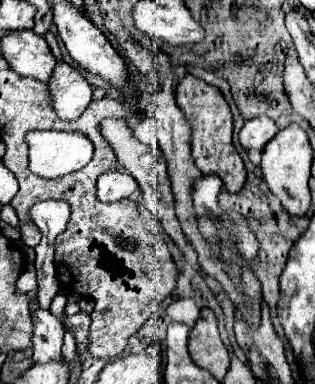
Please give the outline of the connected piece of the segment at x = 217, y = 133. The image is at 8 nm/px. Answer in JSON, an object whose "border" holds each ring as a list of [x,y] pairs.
{"border":[[[186,74],[176,88],[176,104],[180,106],[180,110],[184,112],[186,120],[192,126],[190,150],[200,172],[220,174],[228,192],[232,194],[240,192],[246,182],[246,168],[232,144],[232,112],[222,92],[216,86],[210,86],[204,80],[198,80],[192,74]]]}

